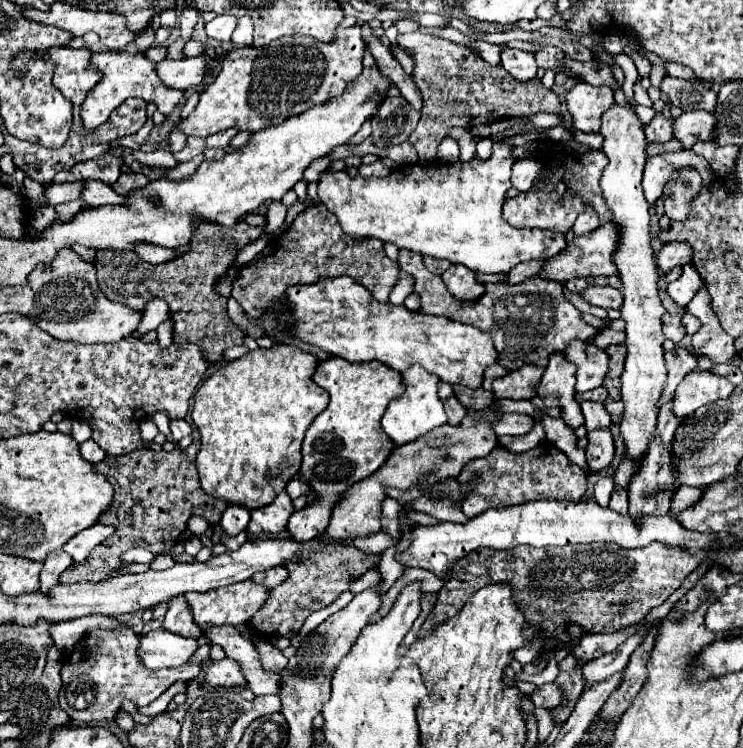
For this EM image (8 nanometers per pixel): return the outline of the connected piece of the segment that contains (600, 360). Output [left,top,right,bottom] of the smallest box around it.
[563,341,607,393]

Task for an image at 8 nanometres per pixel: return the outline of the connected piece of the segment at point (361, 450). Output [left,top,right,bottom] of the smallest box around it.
[289,357,401,543]

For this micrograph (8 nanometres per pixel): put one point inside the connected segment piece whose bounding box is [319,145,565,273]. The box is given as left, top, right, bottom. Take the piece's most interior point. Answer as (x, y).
(458, 218)

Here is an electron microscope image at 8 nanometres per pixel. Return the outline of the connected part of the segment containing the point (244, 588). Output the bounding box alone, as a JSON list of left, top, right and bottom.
[185,579,267,629]

